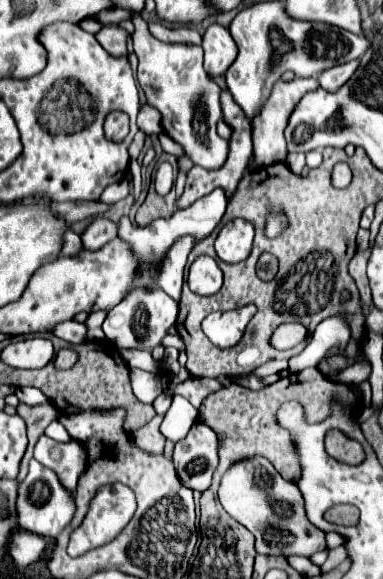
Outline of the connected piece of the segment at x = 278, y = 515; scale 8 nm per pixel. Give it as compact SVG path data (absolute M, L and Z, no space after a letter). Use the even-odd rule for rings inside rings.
M264 456L244 458L228 468L220 480L218 498L224 510L256 536L258 554L312 556L326 548L324 532L316 530L306 518L300 490L294 482L284 480Z

